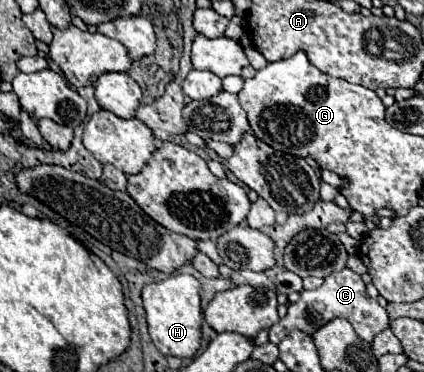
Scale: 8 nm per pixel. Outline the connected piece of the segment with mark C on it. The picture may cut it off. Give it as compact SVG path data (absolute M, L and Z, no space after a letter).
M344 268L340 272L332 272L330 276L324 278L324 284L312 292L302 292L300 294L300 300L298 302L292 302L288 304L288 314L270 328L270 340L274 344L278 344L290 330L302 330L304 334L314 334L322 324L326 324L328 320L332 318L346 318L356 334L366 340L366 342L372 342L372 338L382 332L386 326L388 326L388 312L368 296L366 292L366 284L362 282L362 276L356 274L354 270L350 268Z

